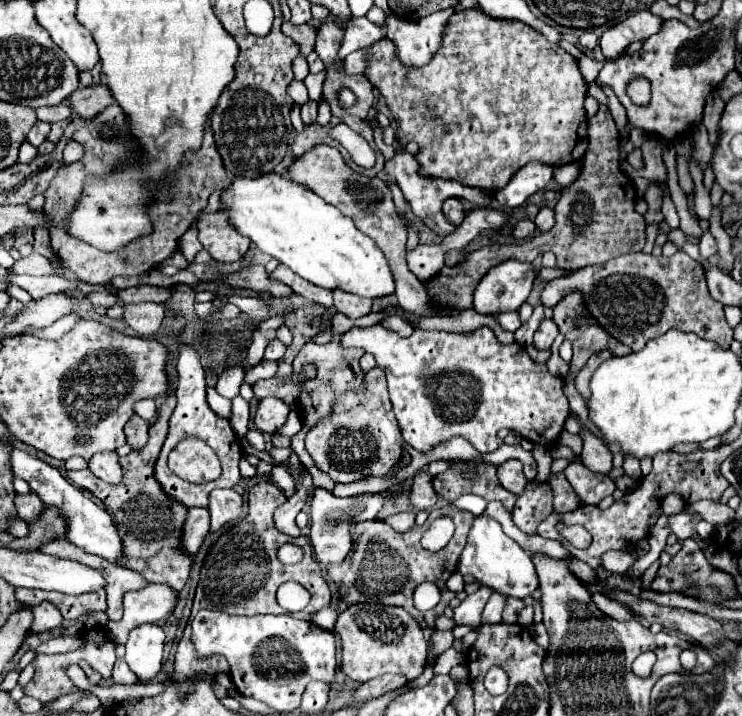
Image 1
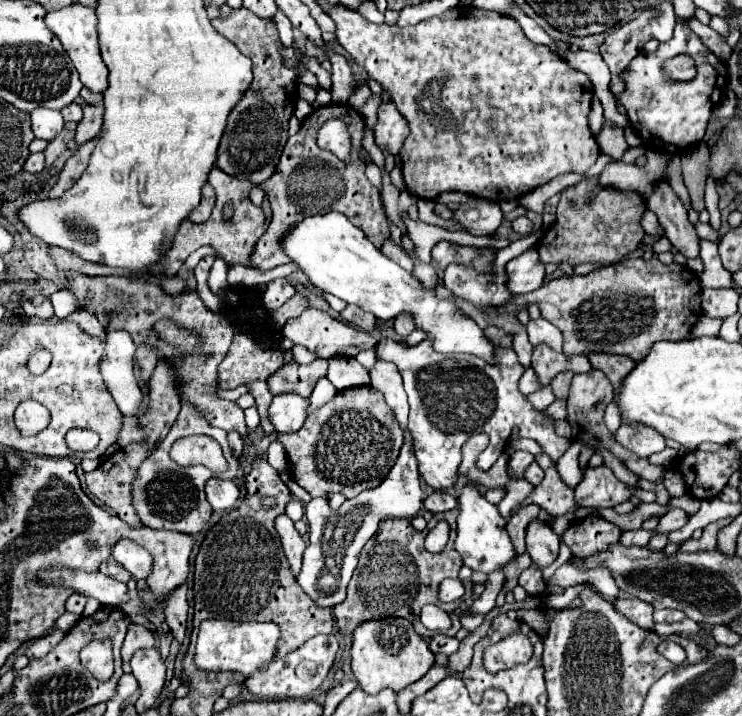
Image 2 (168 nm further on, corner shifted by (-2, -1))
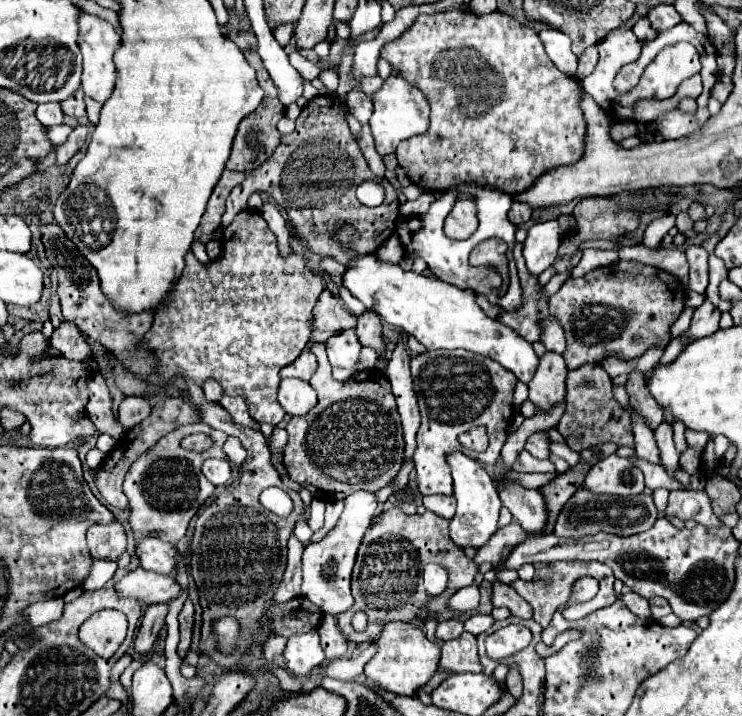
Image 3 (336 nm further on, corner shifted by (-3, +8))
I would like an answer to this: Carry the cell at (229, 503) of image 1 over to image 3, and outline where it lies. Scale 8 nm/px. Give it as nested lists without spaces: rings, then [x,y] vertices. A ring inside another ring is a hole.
[[[207,459],[203,463],[203,475],[215,485],[227,485],[231,479],[231,467],[227,459]]]

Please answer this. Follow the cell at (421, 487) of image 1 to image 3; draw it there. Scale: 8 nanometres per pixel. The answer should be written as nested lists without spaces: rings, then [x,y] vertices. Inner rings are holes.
[[[429,495],[423,499],[423,507],[443,519],[451,519],[455,515],[455,497],[453,495]]]

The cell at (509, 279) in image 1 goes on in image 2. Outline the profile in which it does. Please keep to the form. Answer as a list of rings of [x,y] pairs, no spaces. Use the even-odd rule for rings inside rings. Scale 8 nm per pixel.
[[[530,248],[524,254],[512,258],[506,264],[506,272],[508,272],[508,290],[514,296],[540,288],[544,280],[544,264],[540,262],[536,248]]]

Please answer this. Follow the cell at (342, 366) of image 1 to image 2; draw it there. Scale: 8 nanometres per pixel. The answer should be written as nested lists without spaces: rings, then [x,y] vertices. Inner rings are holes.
[[[308,308],[304,314],[300,314],[298,318],[294,320],[288,320],[282,328],[282,336],[284,338],[290,338],[294,344],[300,344],[304,346],[308,352],[316,354],[316,356],[324,356],[324,358],[336,358],[336,356],[342,356],[342,358],[352,358],[356,356],[358,352],[362,350],[368,350],[368,348],[374,348],[374,344],[378,342],[378,330],[372,330],[372,332],[364,332],[360,328],[354,328],[354,326],[348,326],[340,320],[336,320],[334,316],[322,312],[322,310],[316,310],[316,308]]]

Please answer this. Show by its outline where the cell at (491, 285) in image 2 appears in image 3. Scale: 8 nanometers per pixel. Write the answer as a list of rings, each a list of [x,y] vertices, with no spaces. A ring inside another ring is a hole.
[[[515,245],[515,261],[517,261],[517,269],[519,269],[519,281],[523,287],[523,307],[515,313],[507,313],[501,307],[491,305],[483,295],[477,295],[477,303],[481,305],[481,309],[485,311],[487,317],[497,319],[505,325],[509,325],[511,329],[515,329],[523,339],[527,339],[529,343],[541,341],[541,333],[543,333],[543,321],[551,317],[549,313],[549,299],[541,295],[541,285],[537,281],[537,275],[529,275],[527,267],[525,267],[525,259],[521,255],[521,245]]]

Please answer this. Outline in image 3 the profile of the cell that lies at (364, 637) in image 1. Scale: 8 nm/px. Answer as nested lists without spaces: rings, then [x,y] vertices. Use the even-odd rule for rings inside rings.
[[[391,621],[383,627],[377,643],[379,643],[379,651],[365,665],[365,675],[367,679],[381,683],[385,689],[397,695],[415,695],[417,689],[425,687],[429,679],[437,673],[439,659],[441,659],[441,647],[429,641],[425,633],[417,629],[415,625],[403,623],[403,621]]]

